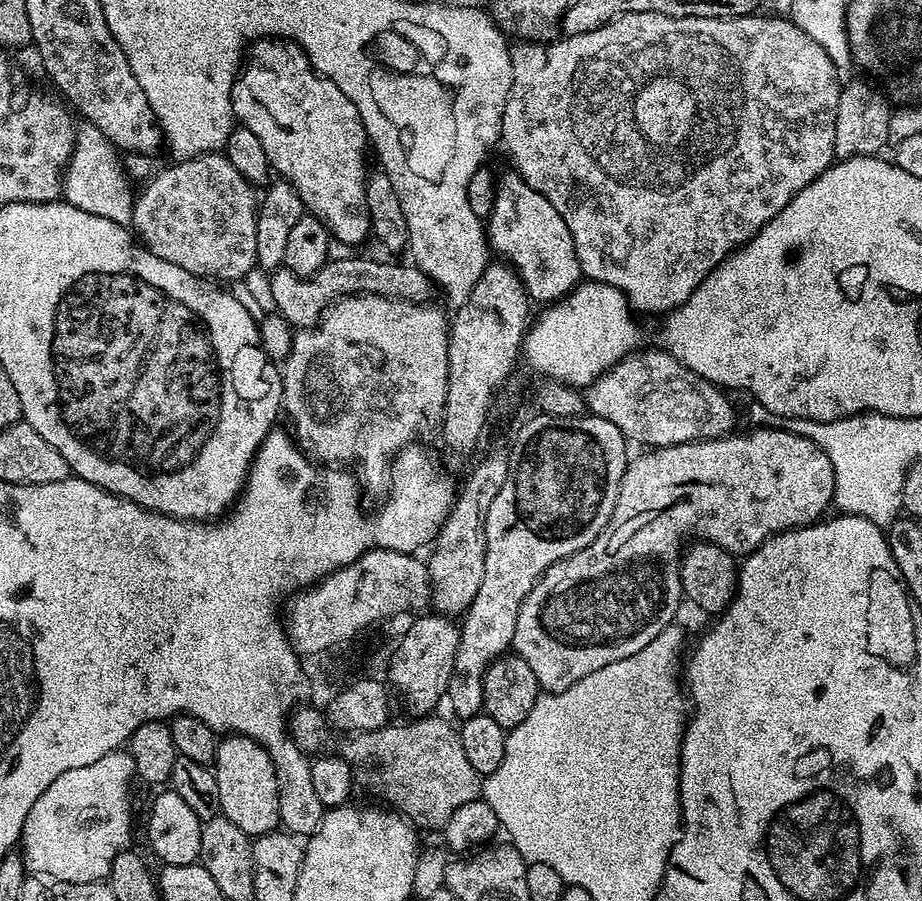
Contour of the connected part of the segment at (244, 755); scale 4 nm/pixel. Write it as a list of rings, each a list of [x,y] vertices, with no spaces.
[[[228,734],[216,745],[214,771],[218,782],[220,811],[238,830],[253,838],[277,831],[281,823],[280,791],[276,767],[268,749],[254,742],[249,736]]]

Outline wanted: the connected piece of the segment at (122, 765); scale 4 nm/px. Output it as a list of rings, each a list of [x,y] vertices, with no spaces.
[[[126,750],[111,752],[98,758],[98,762],[90,762],[90,766],[58,774],[42,798],[30,806],[30,814],[26,814],[24,832],[19,838],[25,869],[62,882],[103,881],[114,858],[129,847],[132,812],[128,809],[128,783],[133,783],[135,774],[132,755]]]

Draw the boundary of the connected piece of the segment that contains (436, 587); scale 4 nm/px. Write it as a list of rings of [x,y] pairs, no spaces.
[[[496,448],[486,453],[473,466],[468,481],[459,485],[456,500],[434,541],[432,557],[426,560],[432,580],[430,604],[437,613],[455,617],[467,612],[470,602],[474,602],[474,594],[478,594],[478,586],[482,586],[482,570],[486,570],[486,514],[490,514],[490,505],[498,490],[502,490],[507,473],[508,452]]]

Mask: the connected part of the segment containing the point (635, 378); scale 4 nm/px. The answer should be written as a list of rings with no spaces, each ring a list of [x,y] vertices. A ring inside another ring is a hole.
[[[637,350],[589,384],[586,389],[587,411],[593,416],[614,422],[614,426],[622,430],[625,440],[633,445],[644,444],[640,446],[649,449],[669,448],[672,444],[689,444],[699,440],[717,440],[720,436],[729,435],[737,427],[736,408],[728,401],[729,393],[694,374],[694,370],[675,360],[666,350],[659,351]]]

